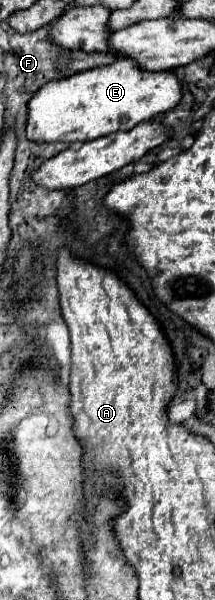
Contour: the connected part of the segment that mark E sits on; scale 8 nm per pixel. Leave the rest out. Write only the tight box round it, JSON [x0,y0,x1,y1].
[27,59,183,141]

